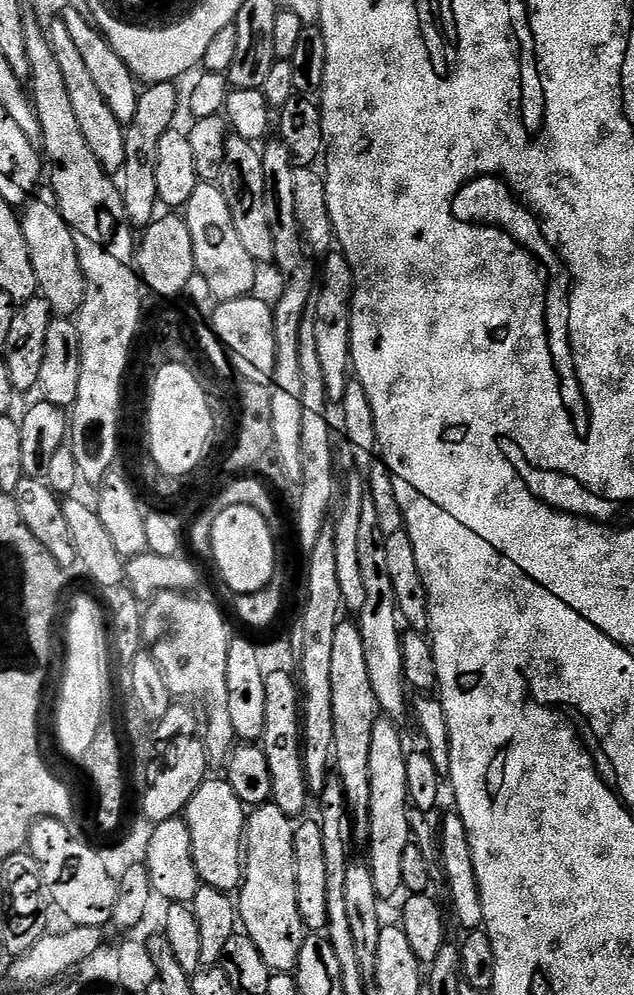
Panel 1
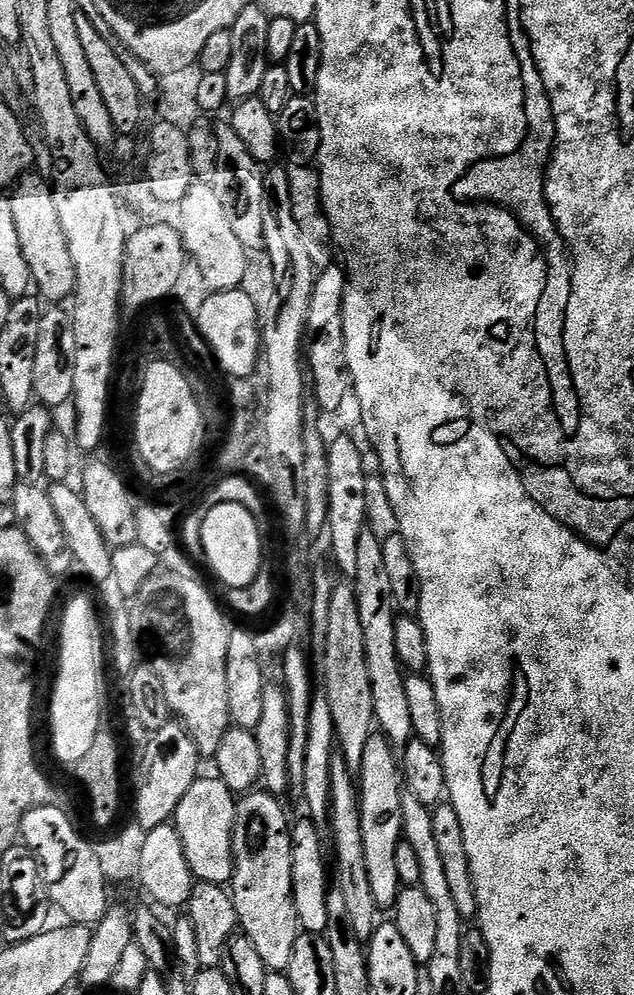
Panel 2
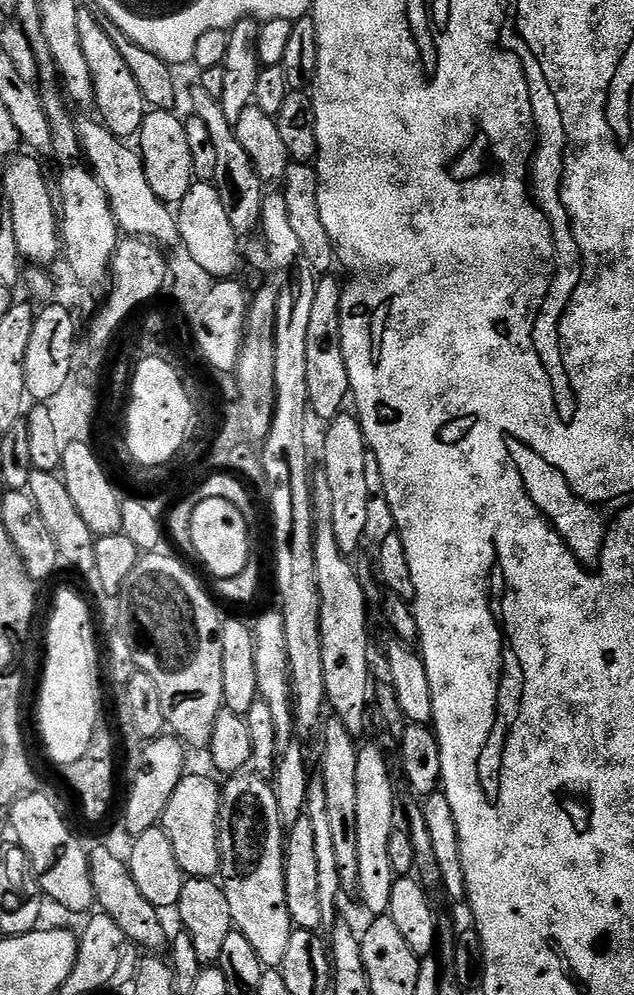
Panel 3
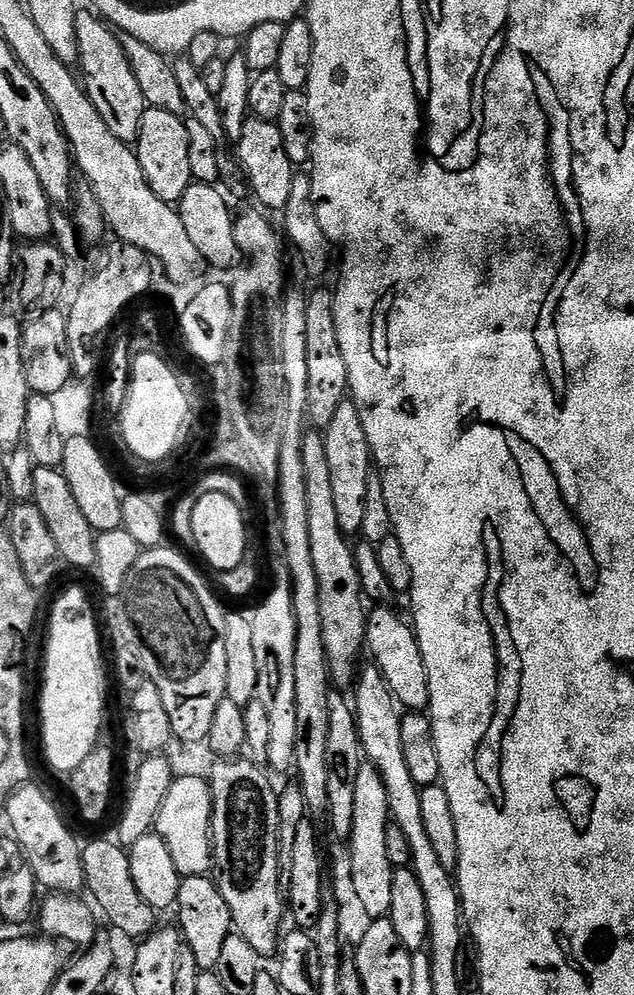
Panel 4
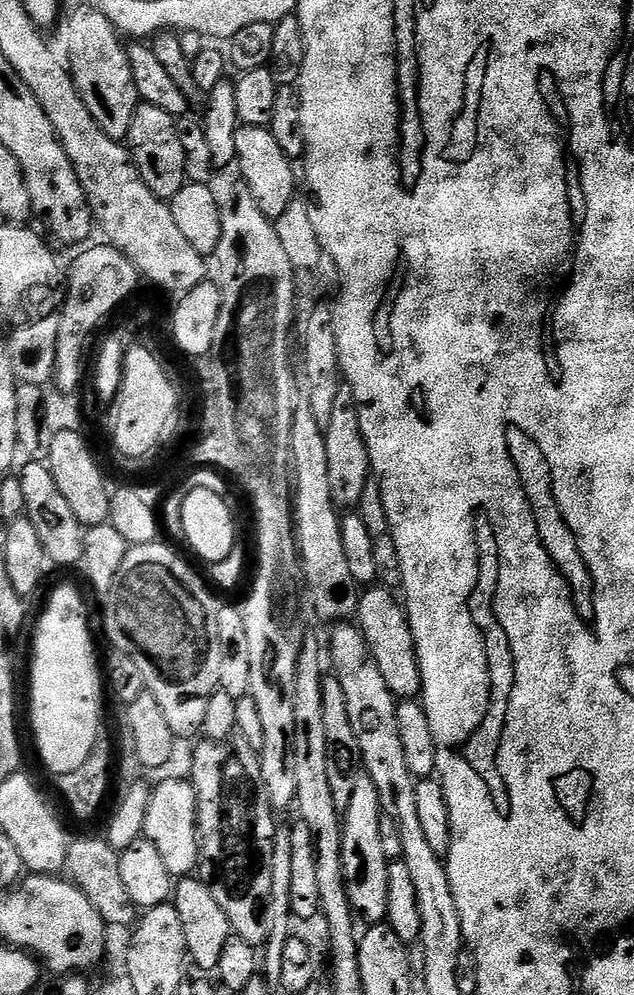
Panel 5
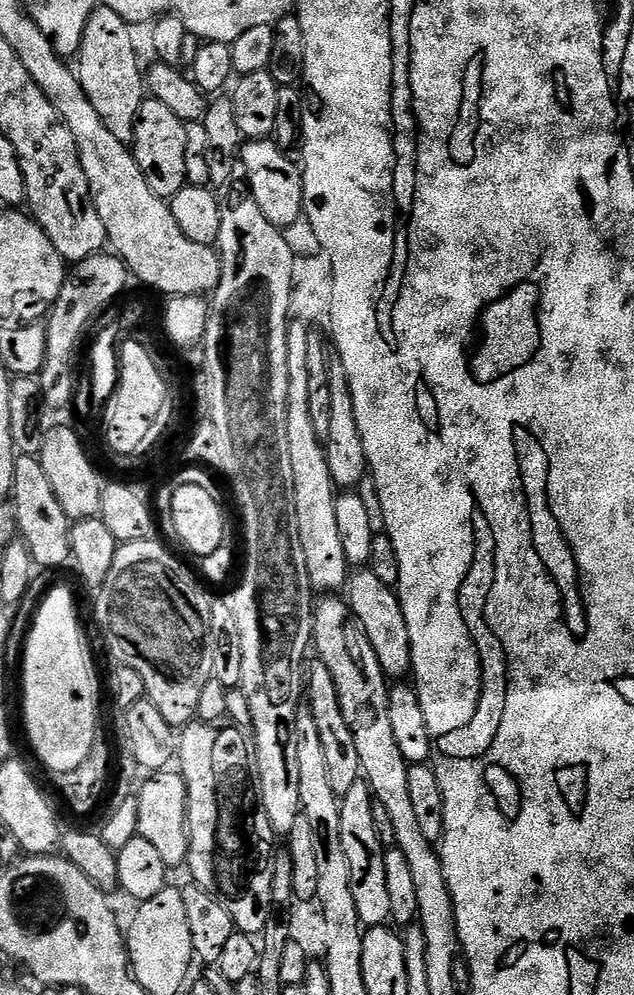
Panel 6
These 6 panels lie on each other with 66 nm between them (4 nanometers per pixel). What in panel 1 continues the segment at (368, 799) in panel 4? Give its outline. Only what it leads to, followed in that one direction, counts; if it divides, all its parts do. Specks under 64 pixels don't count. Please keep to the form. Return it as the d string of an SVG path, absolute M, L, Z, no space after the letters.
M378 718L374 722L374 734L370 734L370 834L366 851L366 863L372 871L374 890L377 896L401 895L404 883L402 882L402 854L406 854L406 846L413 843L410 824L410 801L406 786L406 758L408 752L404 748L404 736L400 733L401 725L387 718Z

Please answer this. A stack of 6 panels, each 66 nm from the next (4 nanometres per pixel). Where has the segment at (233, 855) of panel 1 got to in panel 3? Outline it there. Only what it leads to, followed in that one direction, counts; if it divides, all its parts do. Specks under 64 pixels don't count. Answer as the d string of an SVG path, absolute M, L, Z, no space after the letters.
M185 775L183 782L170 796L162 817L162 827L170 838L170 846L174 846L174 856L178 858L178 866L182 866L185 877L212 878L220 871L220 801L222 788L208 776Z

